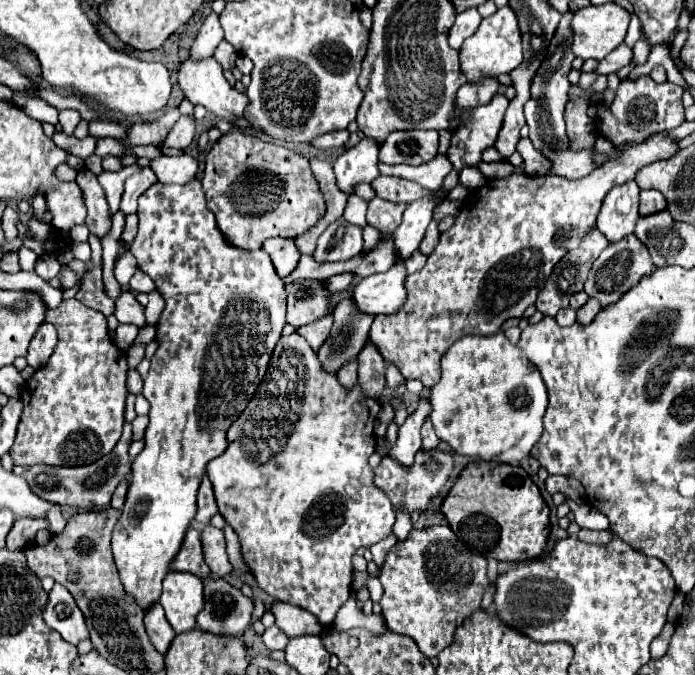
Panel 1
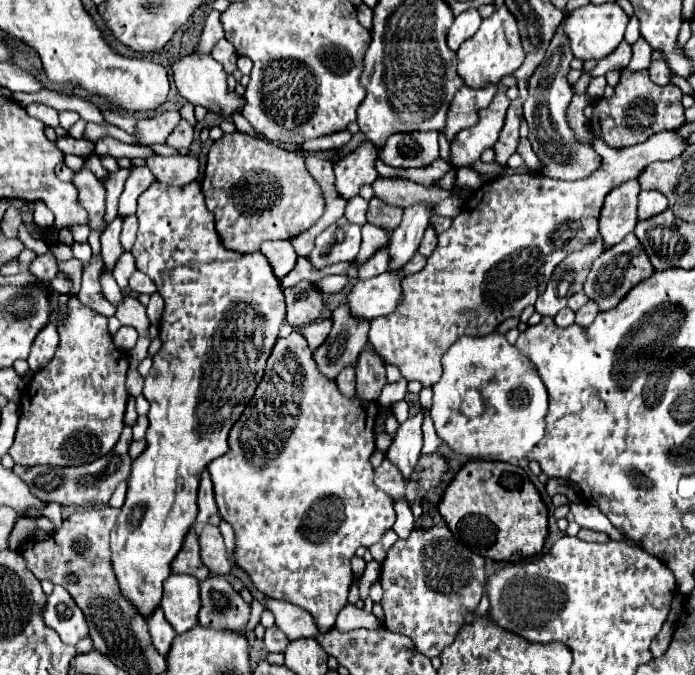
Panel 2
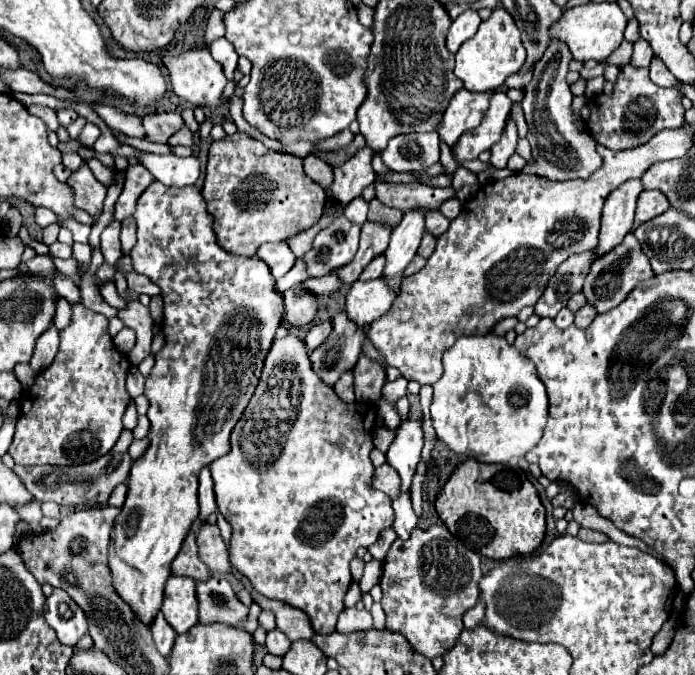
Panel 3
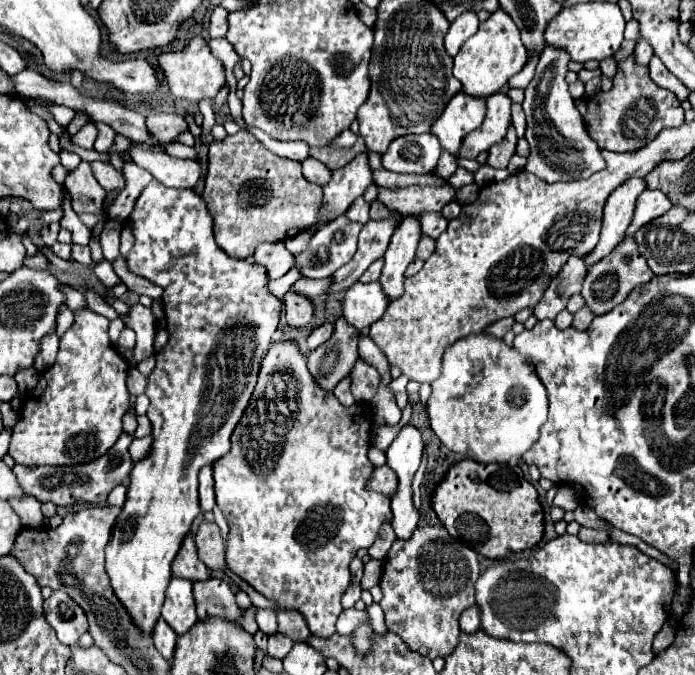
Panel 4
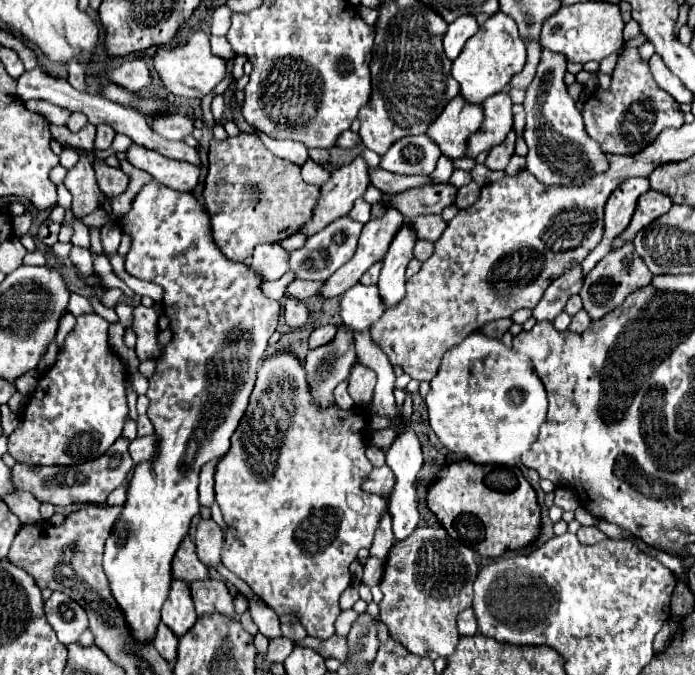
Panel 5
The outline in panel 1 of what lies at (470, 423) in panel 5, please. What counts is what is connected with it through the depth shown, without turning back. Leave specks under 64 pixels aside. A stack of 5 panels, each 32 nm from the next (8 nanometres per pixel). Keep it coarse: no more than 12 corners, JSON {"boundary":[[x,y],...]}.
{"boundary":[[504,332],[442,356],[432,424],[456,454],[518,466],[540,372]]}

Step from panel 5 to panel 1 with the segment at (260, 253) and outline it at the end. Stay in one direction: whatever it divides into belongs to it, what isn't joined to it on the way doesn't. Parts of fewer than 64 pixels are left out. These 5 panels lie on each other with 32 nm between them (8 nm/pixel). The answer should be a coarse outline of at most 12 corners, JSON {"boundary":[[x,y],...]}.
{"boundary":[[270,238],[262,244],[276,274],[286,278],[298,266],[294,240]]}

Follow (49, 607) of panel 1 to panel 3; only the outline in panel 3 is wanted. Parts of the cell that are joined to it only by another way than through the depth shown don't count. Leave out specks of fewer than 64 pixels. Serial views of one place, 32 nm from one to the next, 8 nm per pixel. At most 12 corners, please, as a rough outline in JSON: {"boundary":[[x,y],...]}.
{"boundary":[[56,588],[44,618],[62,644],[76,646],[88,622],[68,592]]}

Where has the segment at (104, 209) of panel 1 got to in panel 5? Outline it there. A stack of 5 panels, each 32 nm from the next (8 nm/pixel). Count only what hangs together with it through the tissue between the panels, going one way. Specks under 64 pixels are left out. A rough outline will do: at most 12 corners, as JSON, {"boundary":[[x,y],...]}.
{"boundary":[[92,162],[68,170],[64,186],[74,196],[76,218],[94,212],[104,192]]}

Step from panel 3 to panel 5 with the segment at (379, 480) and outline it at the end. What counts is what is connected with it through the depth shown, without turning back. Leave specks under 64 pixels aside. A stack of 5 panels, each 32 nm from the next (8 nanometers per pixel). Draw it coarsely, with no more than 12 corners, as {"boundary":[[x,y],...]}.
{"boundary":[[388,466],[374,468],[364,482],[366,492],[388,496],[394,476]]}

